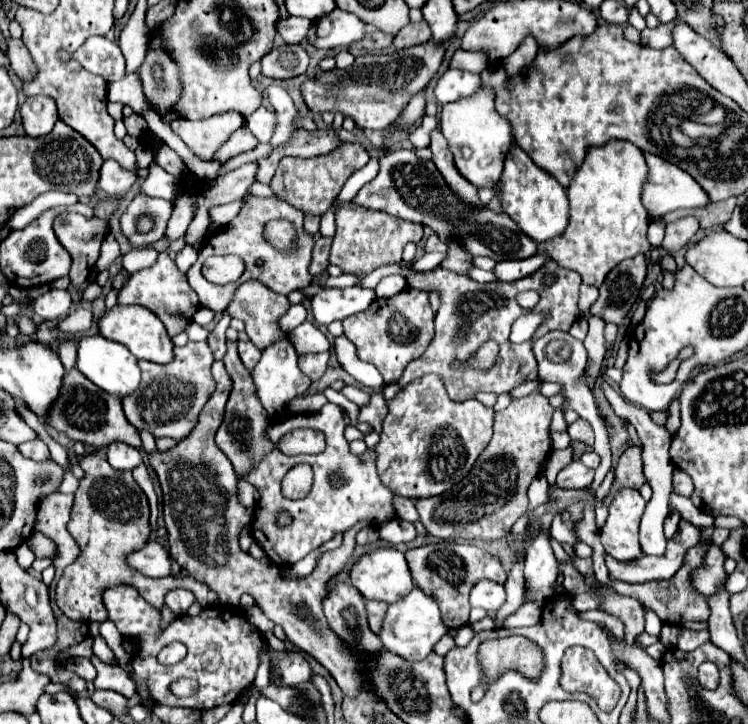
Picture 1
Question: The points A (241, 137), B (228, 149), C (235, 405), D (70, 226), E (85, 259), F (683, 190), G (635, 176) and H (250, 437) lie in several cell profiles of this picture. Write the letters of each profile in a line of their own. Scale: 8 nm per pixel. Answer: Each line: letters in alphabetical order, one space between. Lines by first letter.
A B
C H
D E
F
G

